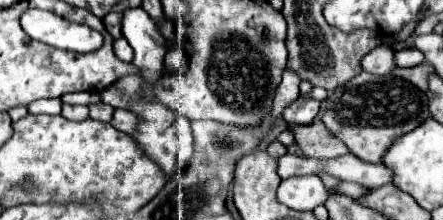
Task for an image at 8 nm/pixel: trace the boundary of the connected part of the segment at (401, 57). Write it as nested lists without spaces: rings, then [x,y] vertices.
[[[402,48],[394,52],[394,64],[398,68],[414,68],[424,62],[424,54],[416,48]]]

